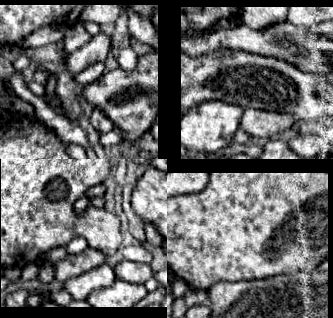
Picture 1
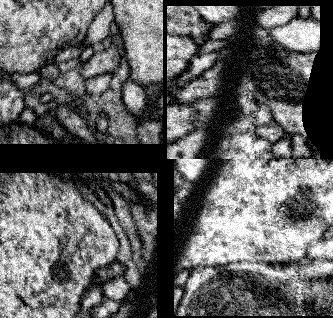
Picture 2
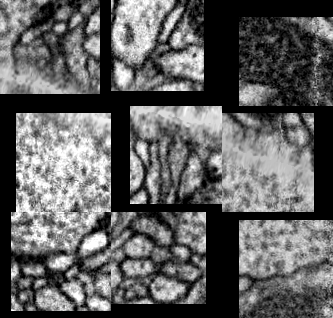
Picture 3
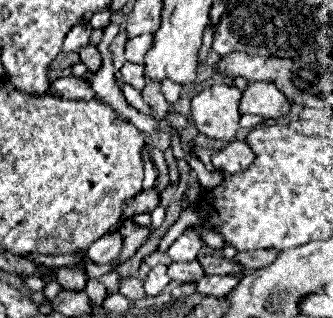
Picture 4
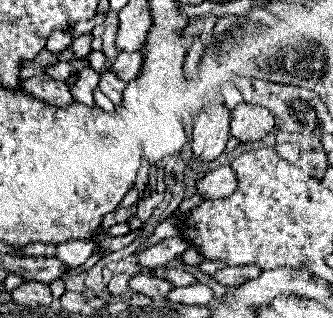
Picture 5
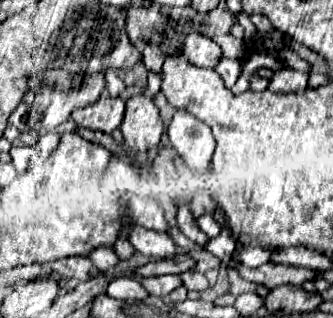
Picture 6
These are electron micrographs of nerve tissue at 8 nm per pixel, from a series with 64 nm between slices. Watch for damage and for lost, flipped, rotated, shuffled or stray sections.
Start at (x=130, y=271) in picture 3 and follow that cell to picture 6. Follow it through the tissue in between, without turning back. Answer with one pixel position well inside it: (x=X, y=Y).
(x=161, y=286)

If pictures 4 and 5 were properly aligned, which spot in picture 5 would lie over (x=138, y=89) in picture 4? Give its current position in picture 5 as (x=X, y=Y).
(x=121, y=109)

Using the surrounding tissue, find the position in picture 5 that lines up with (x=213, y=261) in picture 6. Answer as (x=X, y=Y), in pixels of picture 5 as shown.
(x=108, y=262)

